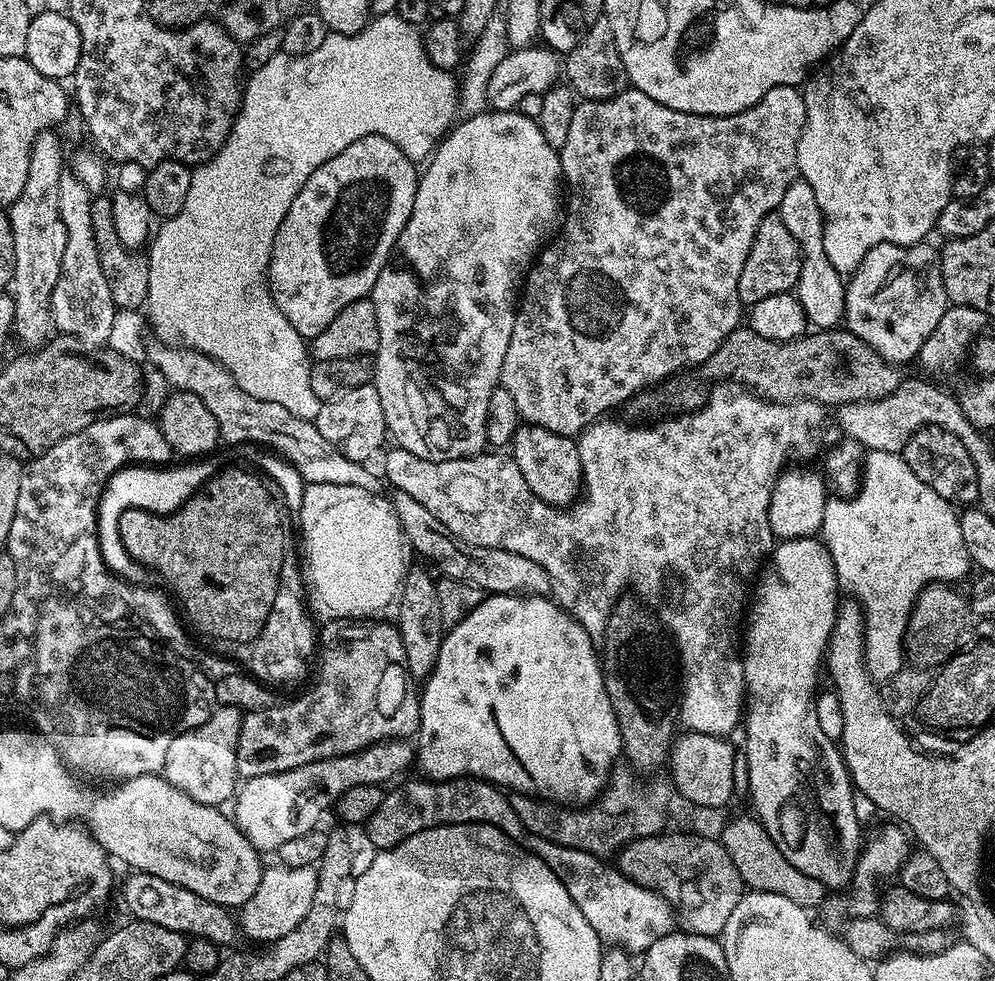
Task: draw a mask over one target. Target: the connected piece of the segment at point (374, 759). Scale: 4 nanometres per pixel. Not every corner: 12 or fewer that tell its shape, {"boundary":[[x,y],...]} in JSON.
{"boundary":[[405,739],[243,781],[238,823],[275,853],[358,785],[415,761]]}

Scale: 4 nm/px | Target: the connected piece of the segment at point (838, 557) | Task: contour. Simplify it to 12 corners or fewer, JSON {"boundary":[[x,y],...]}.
{"boundary":[[869,451],[827,501],[836,579],[864,610],[864,664],[905,667],[908,615],[970,561],[958,526],[892,512],[914,474]]}

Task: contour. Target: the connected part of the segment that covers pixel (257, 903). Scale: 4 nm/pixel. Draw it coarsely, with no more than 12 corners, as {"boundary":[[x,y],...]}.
{"boundary":[[265,867],[238,912],[256,942],[285,937],[317,892],[315,867]]}

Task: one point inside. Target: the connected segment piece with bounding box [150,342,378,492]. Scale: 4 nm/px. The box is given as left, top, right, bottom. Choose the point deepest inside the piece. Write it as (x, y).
(235, 411)

